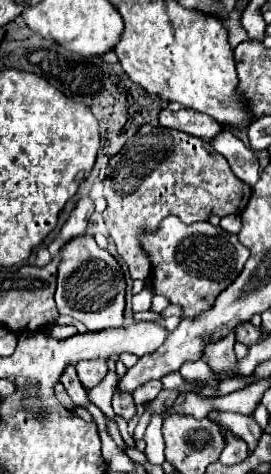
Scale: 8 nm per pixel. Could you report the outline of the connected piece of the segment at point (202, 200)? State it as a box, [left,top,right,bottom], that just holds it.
[103,126,251,280]

